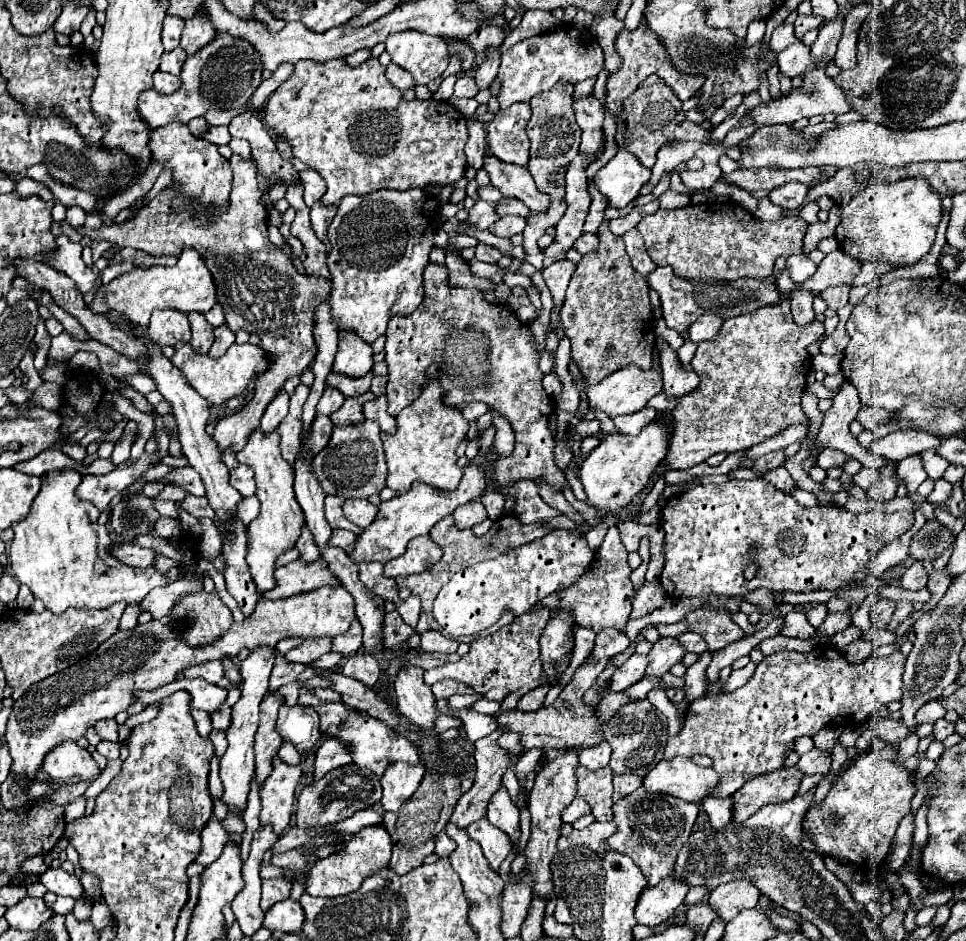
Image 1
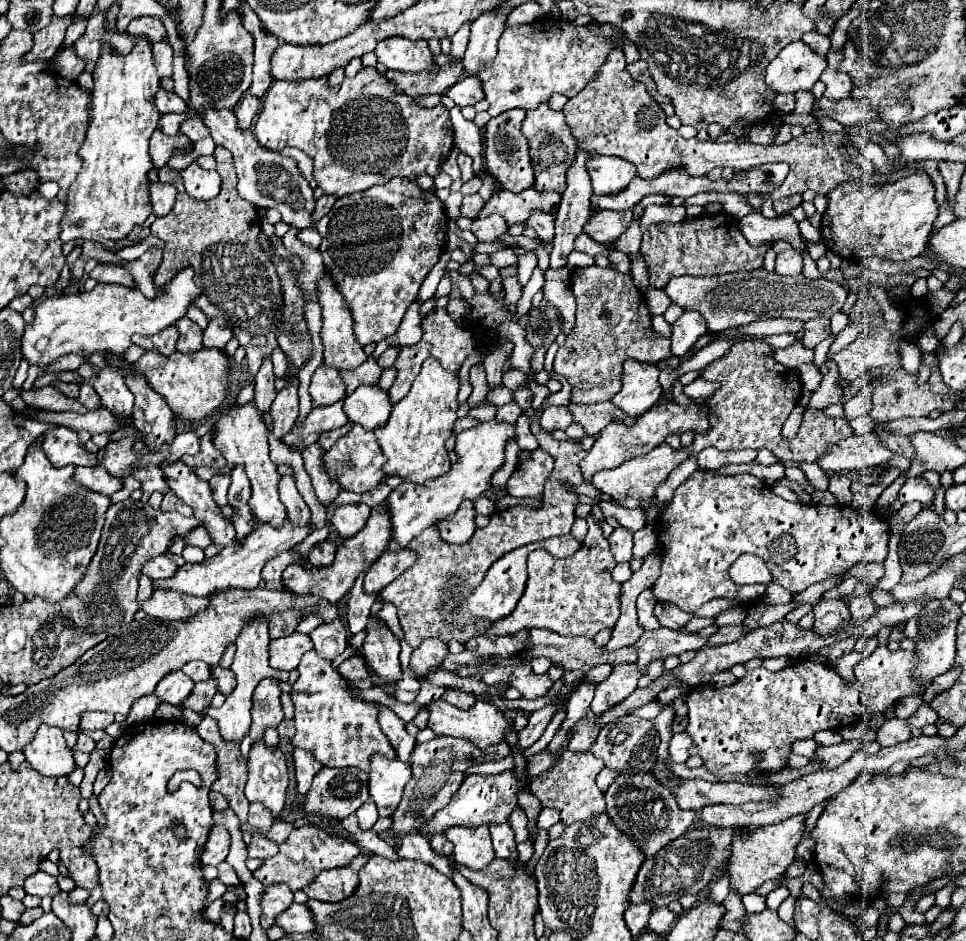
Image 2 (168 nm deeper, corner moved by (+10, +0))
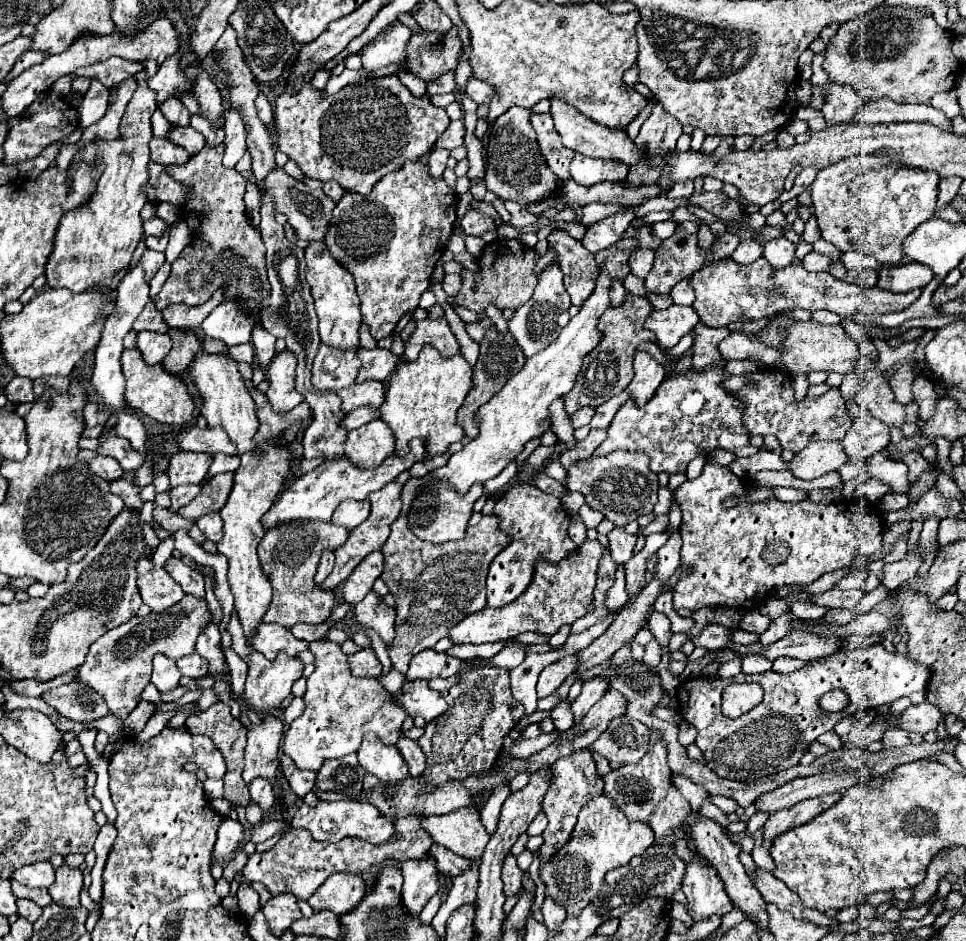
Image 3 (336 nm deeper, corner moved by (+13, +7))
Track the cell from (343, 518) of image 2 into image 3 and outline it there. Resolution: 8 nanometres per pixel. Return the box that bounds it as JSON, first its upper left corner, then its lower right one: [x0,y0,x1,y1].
[331,500,369,530]

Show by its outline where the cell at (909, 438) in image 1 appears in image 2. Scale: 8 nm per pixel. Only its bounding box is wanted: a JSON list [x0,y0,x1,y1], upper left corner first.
[818,433,894,471]

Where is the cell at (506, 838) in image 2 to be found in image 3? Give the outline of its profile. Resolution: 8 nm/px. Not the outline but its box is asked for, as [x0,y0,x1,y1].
[501,854,523,896]

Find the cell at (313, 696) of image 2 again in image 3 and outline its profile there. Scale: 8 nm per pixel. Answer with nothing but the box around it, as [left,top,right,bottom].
[283,640,407,772]

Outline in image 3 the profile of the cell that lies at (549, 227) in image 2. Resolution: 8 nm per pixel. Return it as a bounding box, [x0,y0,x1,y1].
[547,228,599,306]

